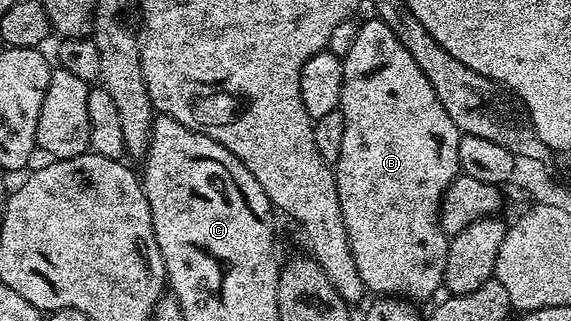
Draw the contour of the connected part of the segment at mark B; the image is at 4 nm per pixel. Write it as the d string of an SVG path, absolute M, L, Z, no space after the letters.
M370 17L367 23L363 22L356 33L356 42L352 49L342 56L342 68L344 69L344 85L342 86L342 106L340 108L344 117L344 141L340 144L340 157L333 164L334 180L340 193L340 209L344 213L344 225L348 229L348 241L352 245L352 257L356 257L356 269L360 269L360 277L364 281L367 292L378 297L401 297L411 301L426 299L434 295L443 286L442 274L448 257L448 245L450 239L443 233L440 222L442 210L442 198L451 181L460 174L458 165L458 141L460 132L458 126L444 113L444 105L440 105L440 97L436 97L436 89L420 73L420 65L412 61L412 53L400 45L396 33L388 29L383 19Z

